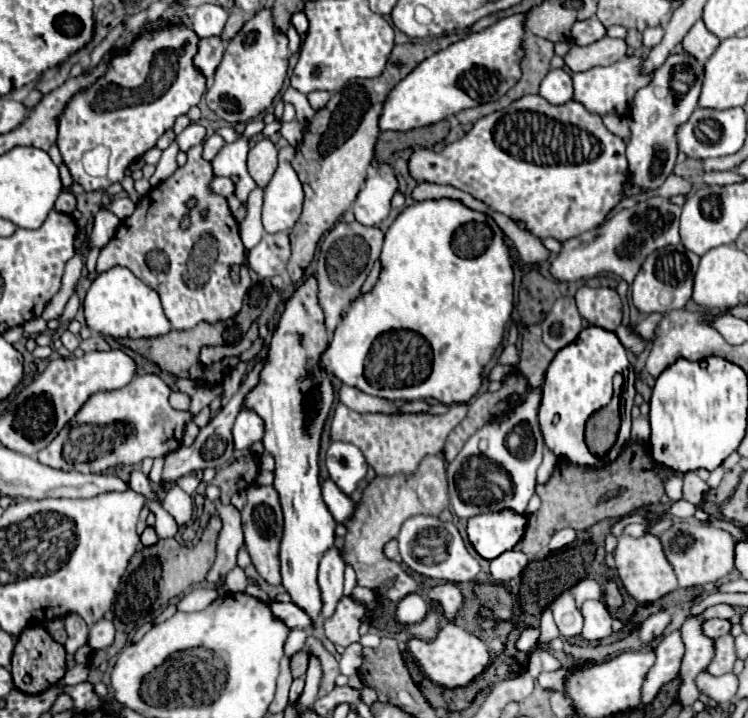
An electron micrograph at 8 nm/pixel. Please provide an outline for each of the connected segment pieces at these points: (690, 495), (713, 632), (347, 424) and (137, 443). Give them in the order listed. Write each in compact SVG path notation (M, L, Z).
M696 472L684 474L684 490L682 490L684 492L682 494L684 500L688 500L688 502L692 502L692 504L698 506L704 500L704 496L706 496L708 490L710 490L710 486L702 478L698 478Z
M714 618L714 620L706 620L704 622L704 634L712 640L728 634L732 628L732 622L730 620L720 620L720 618Z
M338 404L332 420L332 440L342 440L358 446L366 462L374 468L378 476L412 476L416 474L420 462L428 454L442 452L444 440L456 428L456 424L466 416L464 404L454 404L446 414L360 414L344 404Z
M156 374L136 376L130 384L116 392L98 392L84 408L64 426L60 436L48 448L38 452L38 462L56 470L104 472L118 464L134 466L146 456L158 458L180 446L184 426L194 420L200 428L210 420L210 408L202 408L196 418L178 412L168 404L170 388Z

